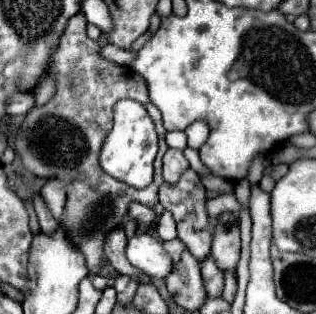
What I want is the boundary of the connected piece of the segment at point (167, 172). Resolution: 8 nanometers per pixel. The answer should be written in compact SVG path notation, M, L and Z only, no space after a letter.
M169 149L163 157L163 177L167 183L177 183L181 173L189 167L183 151L179 149Z

